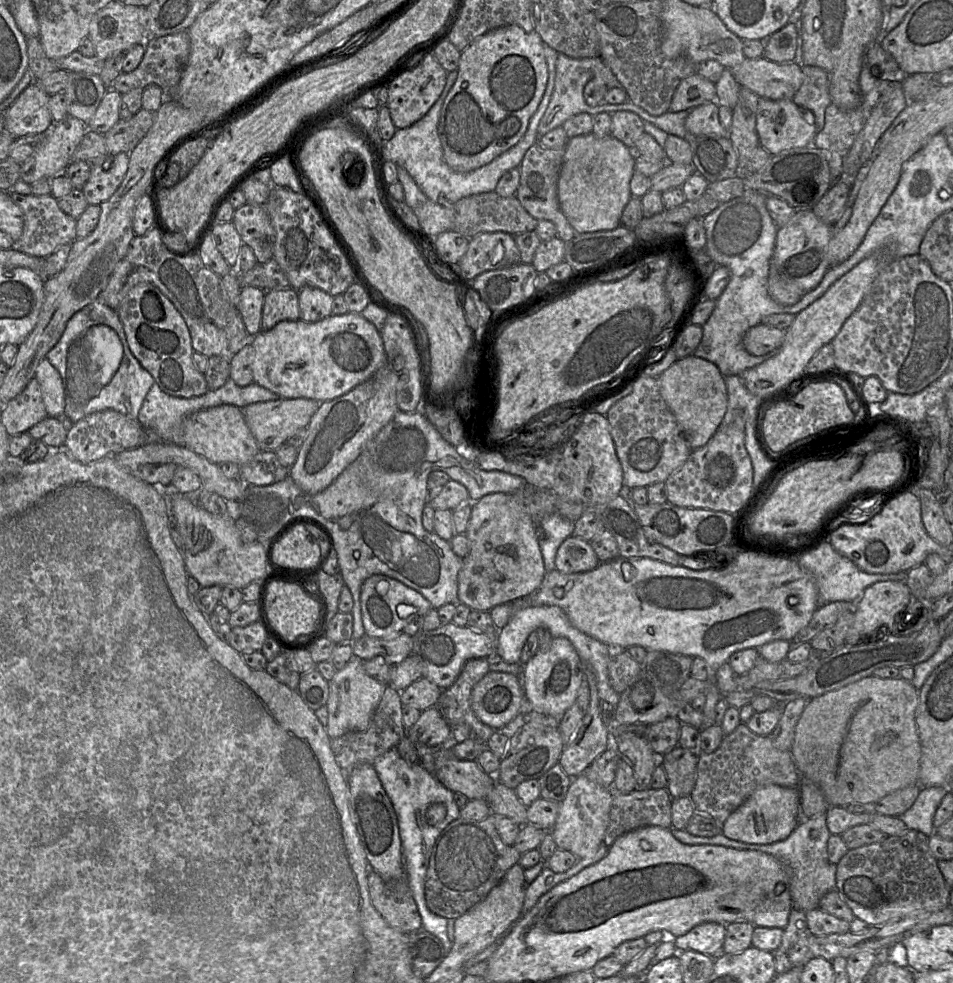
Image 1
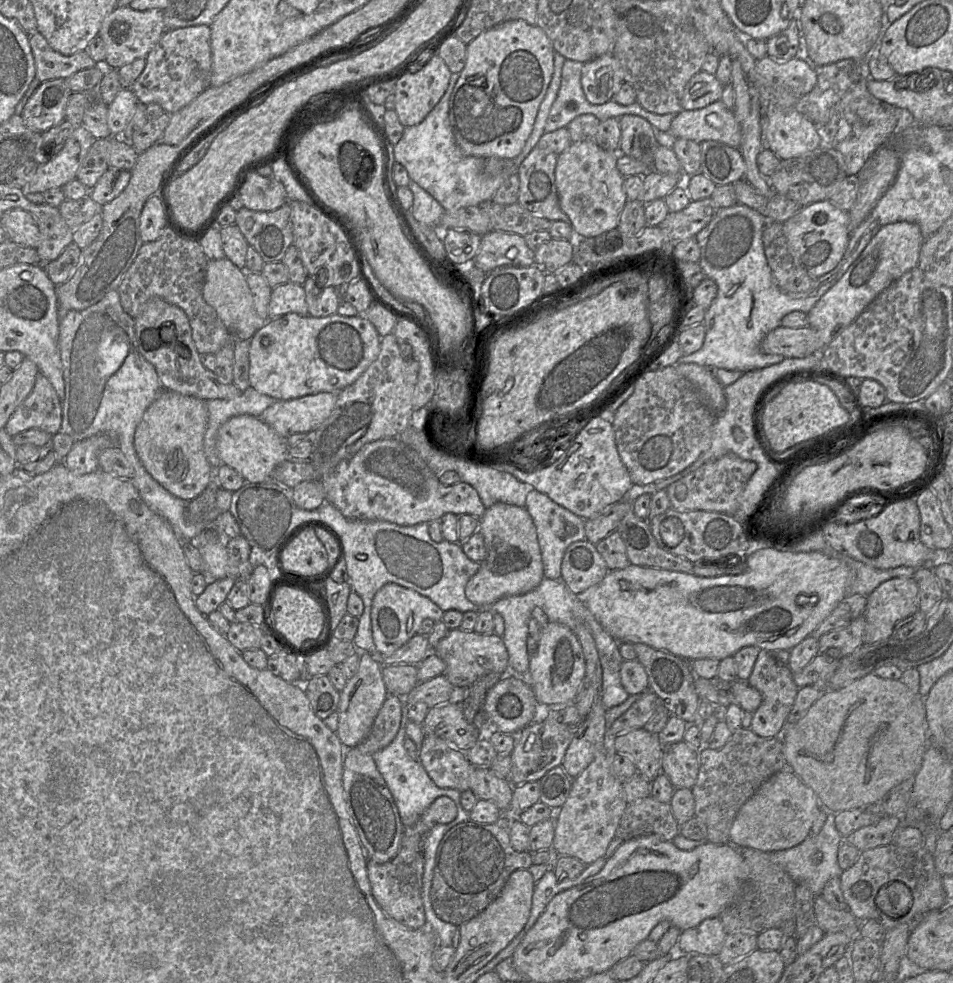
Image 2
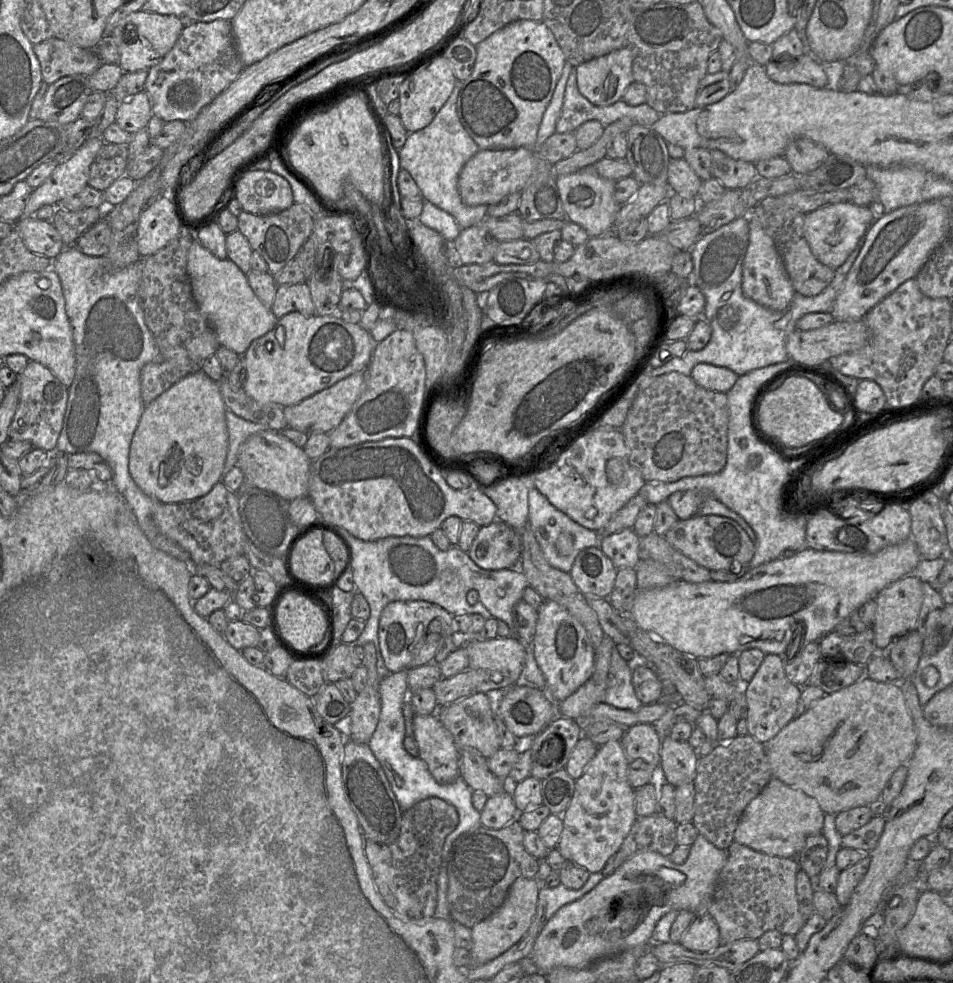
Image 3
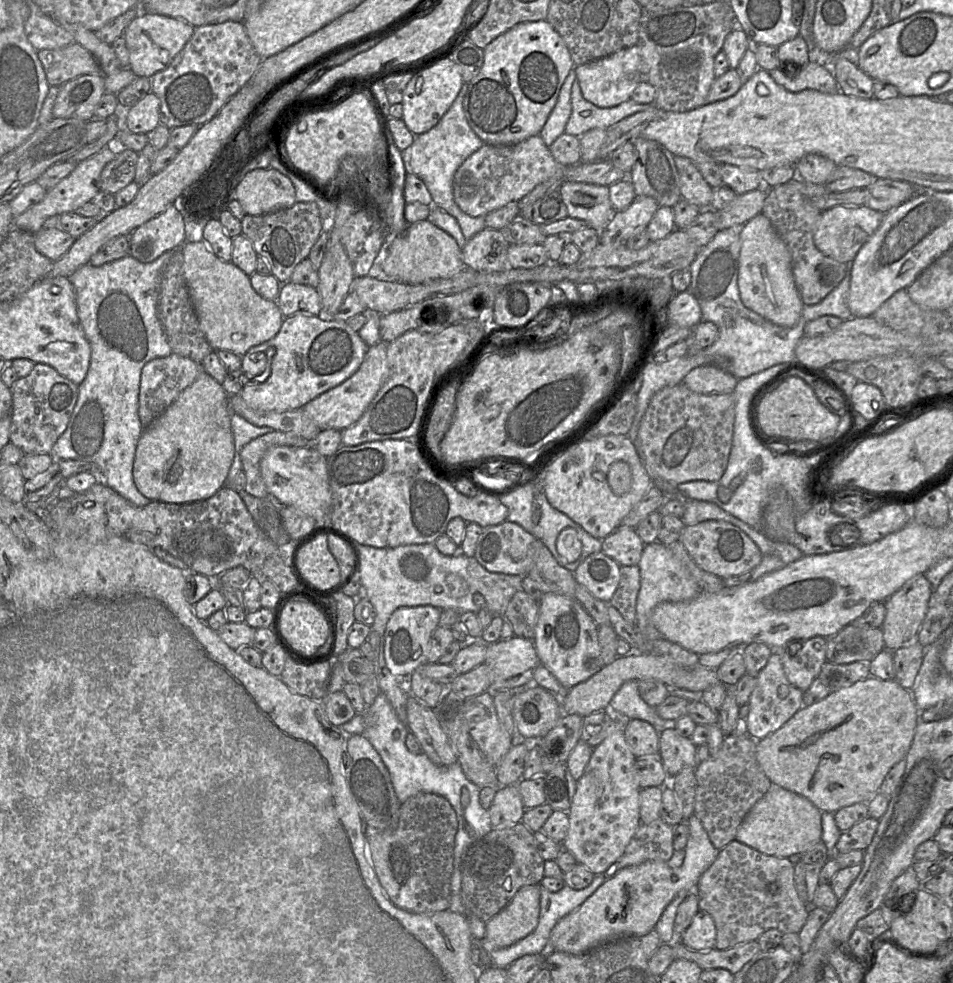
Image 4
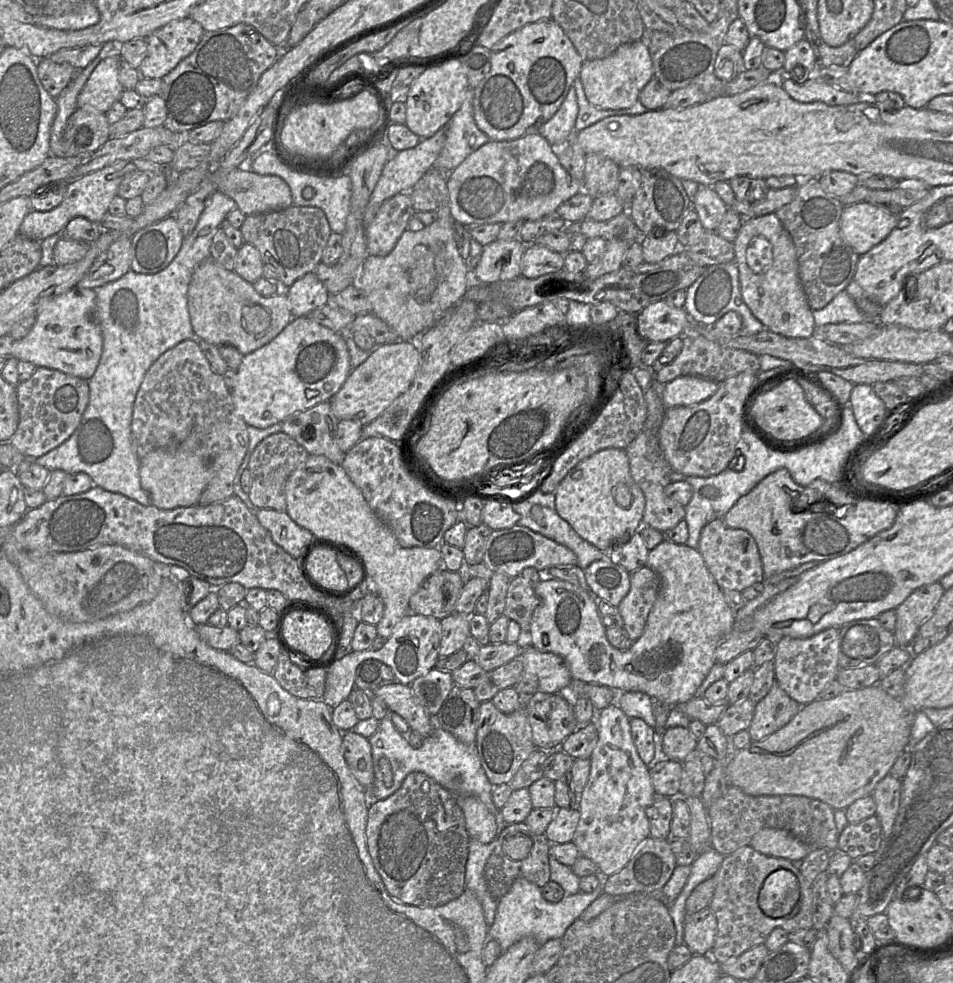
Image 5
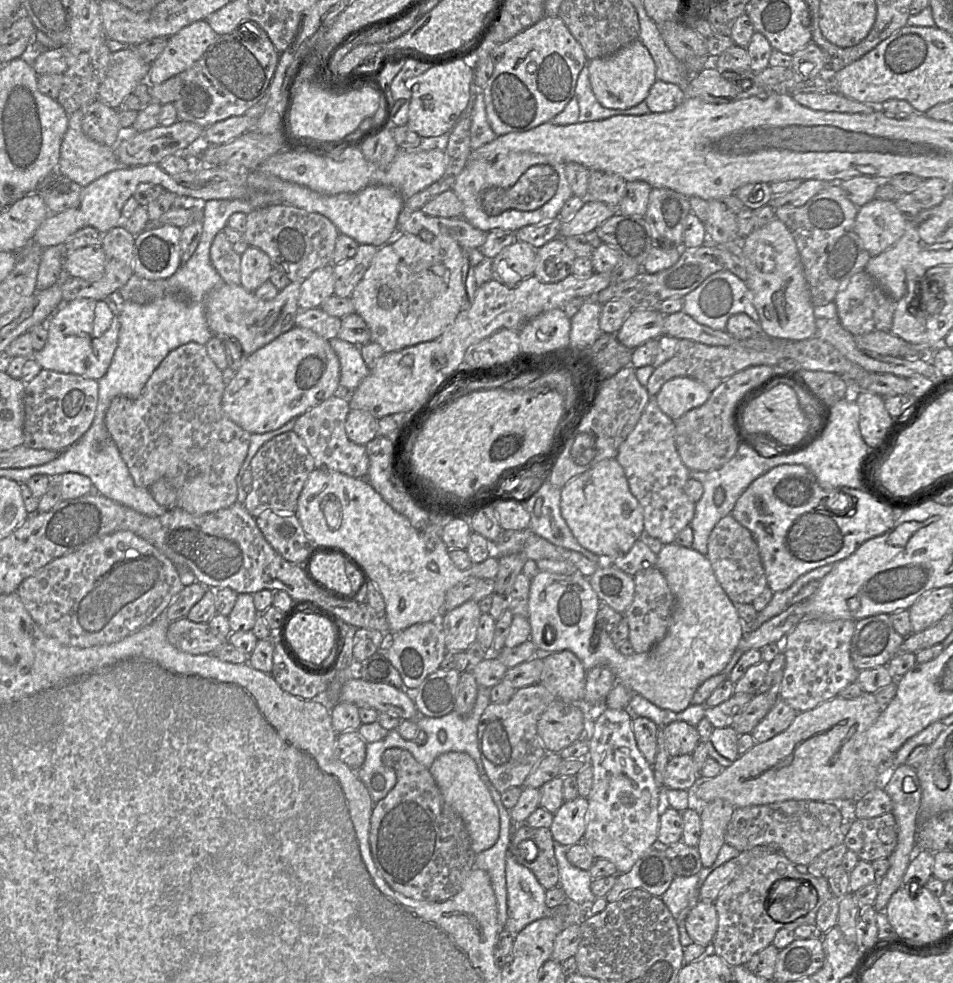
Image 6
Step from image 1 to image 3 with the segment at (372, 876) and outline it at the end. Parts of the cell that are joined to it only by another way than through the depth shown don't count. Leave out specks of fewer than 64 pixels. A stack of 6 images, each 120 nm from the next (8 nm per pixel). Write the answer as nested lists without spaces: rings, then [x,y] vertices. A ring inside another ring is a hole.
[[[430,797],[403,812],[400,833],[394,842],[379,844],[364,840],[376,888],[385,904],[401,917],[416,920],[434,917],[442,851],[447,836],[457,825],[455,807],[438,797]]]

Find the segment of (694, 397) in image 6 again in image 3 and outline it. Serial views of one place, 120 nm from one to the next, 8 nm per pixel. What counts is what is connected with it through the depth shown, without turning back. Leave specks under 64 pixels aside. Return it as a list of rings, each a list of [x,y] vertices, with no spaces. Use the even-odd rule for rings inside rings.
[[[708,363],[696,364],[690,376],[699,386],[720,393],[728,392],[738,378],[732,370]]]

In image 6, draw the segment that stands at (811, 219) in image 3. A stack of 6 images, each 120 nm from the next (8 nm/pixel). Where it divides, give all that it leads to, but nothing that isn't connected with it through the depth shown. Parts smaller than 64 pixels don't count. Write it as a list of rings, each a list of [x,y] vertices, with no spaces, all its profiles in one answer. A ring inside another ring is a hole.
[[[873,199],[858,208],[855,219],[855,231],[871,257],[892,247],[905,233],[906,225],[891,200]]]

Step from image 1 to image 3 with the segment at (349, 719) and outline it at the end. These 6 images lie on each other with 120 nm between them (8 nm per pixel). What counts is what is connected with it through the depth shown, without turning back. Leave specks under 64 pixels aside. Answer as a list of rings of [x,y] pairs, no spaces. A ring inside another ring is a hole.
[[[372,642],[364,646],[362,665],[368,671],[365,688],[357,694],[356,699],[350,704],[351,734],[349,740],[357,743],[370,741],[374,734],[380,717],[381,702],[379,685],[381,679],[377,673],[377,657],[375,646]]]

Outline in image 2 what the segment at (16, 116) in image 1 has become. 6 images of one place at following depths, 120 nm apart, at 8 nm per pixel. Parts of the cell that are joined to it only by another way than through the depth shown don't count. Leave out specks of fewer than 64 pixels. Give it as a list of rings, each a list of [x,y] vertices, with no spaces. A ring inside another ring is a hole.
[[[66,79],[41,83],[25,104],[21,117],[34,132],[44,132],[65,121],[65,110],[72,91]]]

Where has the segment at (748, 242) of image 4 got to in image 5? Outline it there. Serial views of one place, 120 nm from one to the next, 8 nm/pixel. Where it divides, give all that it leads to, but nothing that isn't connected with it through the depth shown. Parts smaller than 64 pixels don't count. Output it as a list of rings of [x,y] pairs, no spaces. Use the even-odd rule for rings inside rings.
[[[775,213],[744,221],[732,243],[742,299],[752,314],[771,332],[789,338],[812,336],[815,322],[799,277],[796,249]]]

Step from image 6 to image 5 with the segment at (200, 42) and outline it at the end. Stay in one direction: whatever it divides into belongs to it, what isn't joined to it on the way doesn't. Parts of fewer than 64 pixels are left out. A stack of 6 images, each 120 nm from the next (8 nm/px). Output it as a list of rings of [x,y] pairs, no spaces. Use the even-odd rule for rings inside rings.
[[[190,17],[172,20],[147,38],[147,54],[137,68],[141,77],[162,79],[197,47],[204,29]]]

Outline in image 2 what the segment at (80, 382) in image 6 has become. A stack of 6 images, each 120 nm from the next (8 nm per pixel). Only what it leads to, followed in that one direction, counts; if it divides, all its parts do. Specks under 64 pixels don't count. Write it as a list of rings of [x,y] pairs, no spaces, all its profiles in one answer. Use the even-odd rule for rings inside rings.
[[[39,372],[36,375],[31,393],[11,415],[5,426],[5,430],[11,437],[30,429],[39,429],[53,436],[60,431],[61,422],[62,401],[50,381]]]

